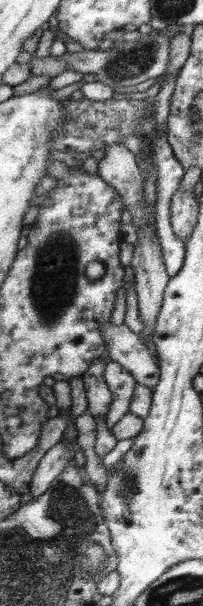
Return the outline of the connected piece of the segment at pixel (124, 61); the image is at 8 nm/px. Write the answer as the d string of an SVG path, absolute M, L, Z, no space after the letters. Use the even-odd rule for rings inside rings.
M153 29L150 34L142 34L138 40L120 39L110 49L83 50L72 54L66 52L59 58L51 55L39 58L34 55L30 62L31 75L48 75L50 78L55 78L63 71L72 69L83 74L94 73L97 75L97 81L112 88L135 86L146 80L158 78L166 71L172 32L172 29Z

